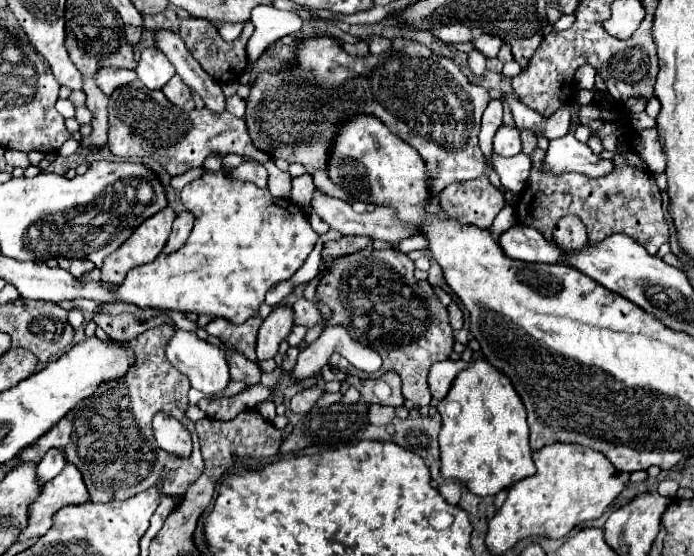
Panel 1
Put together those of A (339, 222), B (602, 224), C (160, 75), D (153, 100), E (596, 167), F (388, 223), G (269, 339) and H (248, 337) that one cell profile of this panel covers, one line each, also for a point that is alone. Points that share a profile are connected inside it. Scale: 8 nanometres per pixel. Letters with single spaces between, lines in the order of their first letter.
A F
B
C
D
E
G
H

